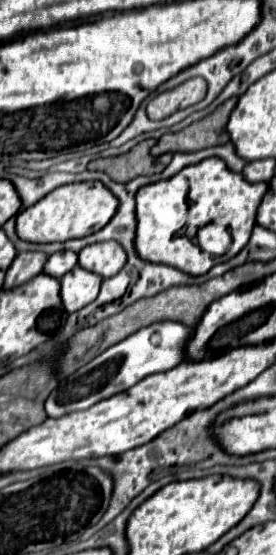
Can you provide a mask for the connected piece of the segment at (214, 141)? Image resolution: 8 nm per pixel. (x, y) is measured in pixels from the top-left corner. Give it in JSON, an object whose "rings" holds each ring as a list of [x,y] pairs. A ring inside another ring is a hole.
{"rings":[[[230,98],[224,104],[220,104],[212,114],[190,124],[188,128],[174,134],[164,134],[150,150],[150,154],[160,156],[164,152],[194,152],[230,142],[226,124],[234,106],[236,106],[236,98]]]}

